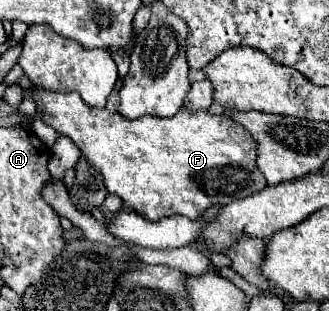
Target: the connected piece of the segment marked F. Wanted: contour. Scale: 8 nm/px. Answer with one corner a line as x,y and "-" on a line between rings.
37,89
37,91
33,93
33,99
35,99
37,107
45,109
45,111
43,111
45,123
51,125
51,127
53,127
55,131
59,131
61,135
71,137
73,143
81,149
81,155
83,155
95,169
101,171
103,181
105,181
109,193
119,195
119,197
123,199
123,207
133,209
133,211
141,213
143,217
147,217
147,219
151,219
151,221
157,221
157,219
161,219
161,217
171,217
171,215
183,215
183,217
189,217
191,221
195,221
195,219
201,219
201,215
203,215
209,207
213,207
213,205
227,205
227,203
231,203
231,201
235,201
235,199
249,197
249,195
259,193
261,189
267,187
267,181
265,181
265,177
261,175
261,171
259,171
259,167
257,167
257,163
255,163
255,159
257,159
257,141
255,141
239,123
235,123
235,121
233,121
231,117
227,117
227,115
221,115
221,117
219,117
219,115
211,115
211,113
207,113
207,111
205,111
205,113
189,113
187,109
181,109
177,115
173,115
173,117
169,117
169,119
163,119
163,117
139,117
139,119
135,119
135,121
129,121
129,119
119,117
119,113
111,113
109,109
99,109
99,107
83,105
83,101
81,101
81,97
79,97
77,91
71,91
71,93
51,93
51,91

